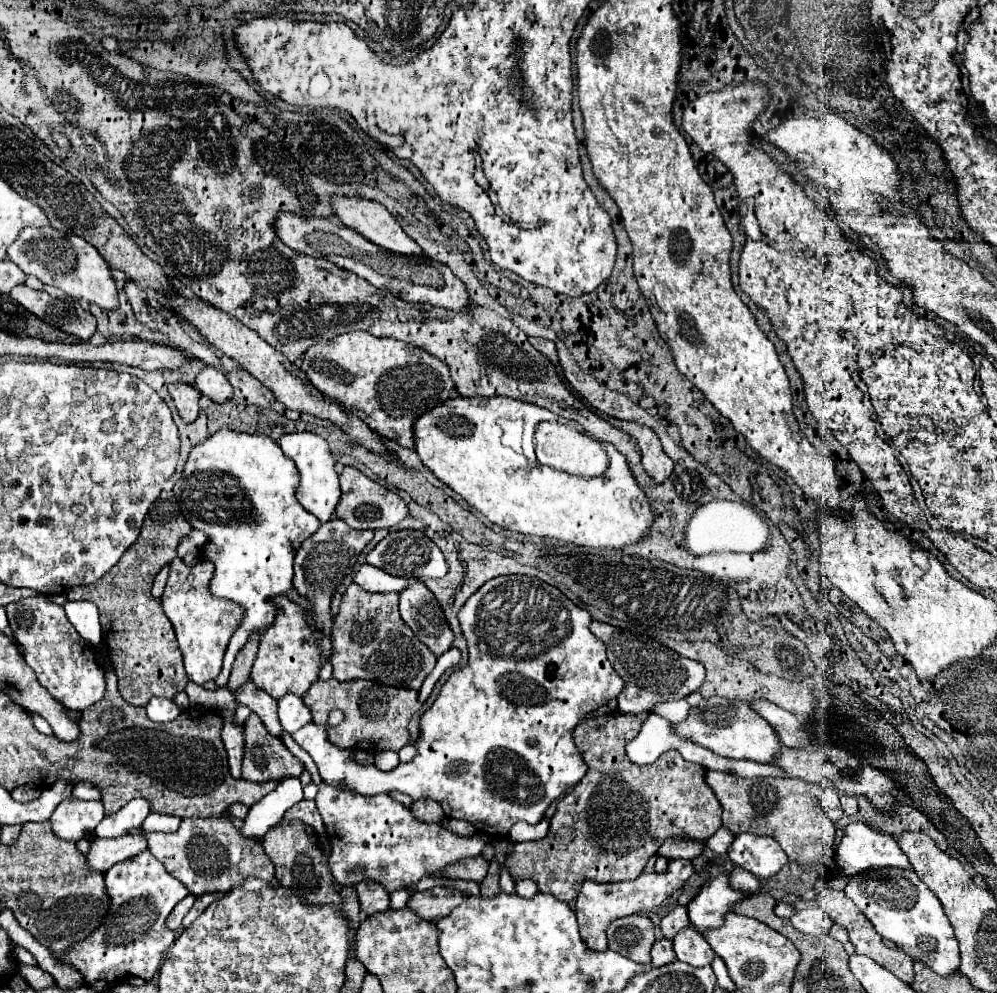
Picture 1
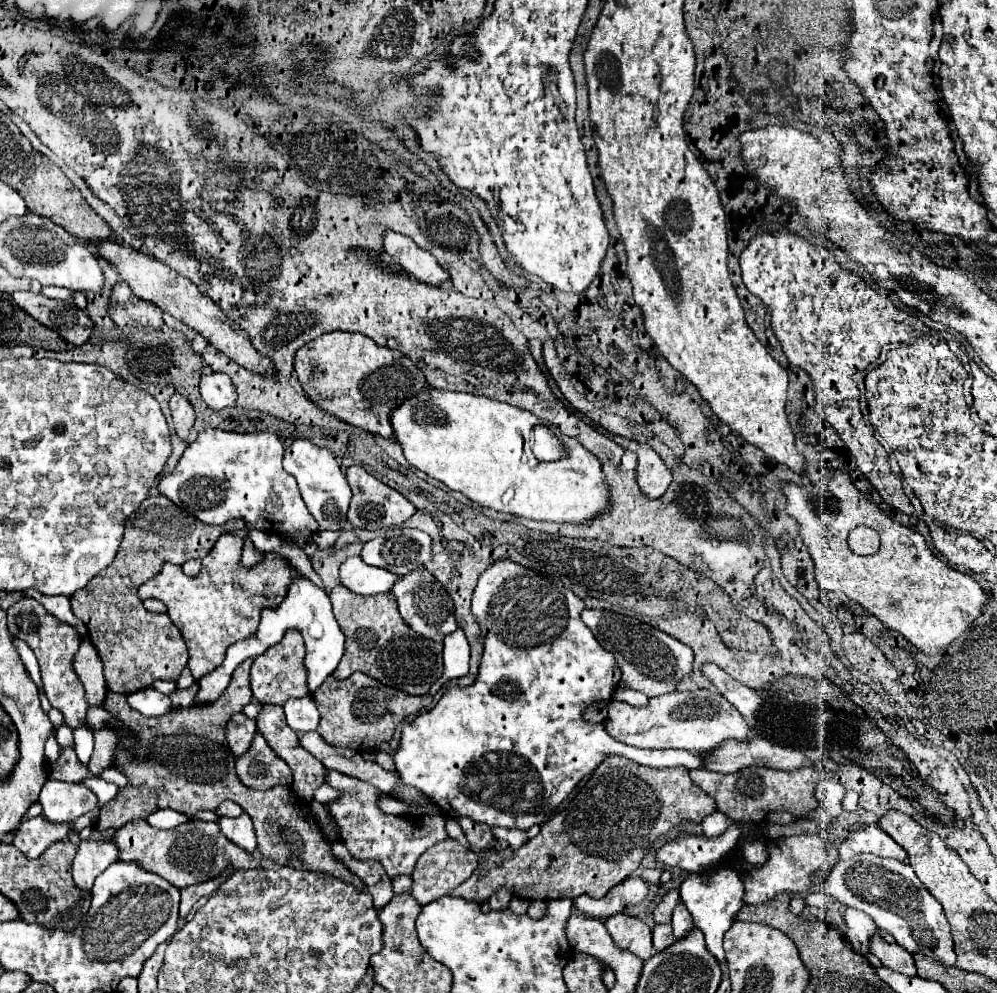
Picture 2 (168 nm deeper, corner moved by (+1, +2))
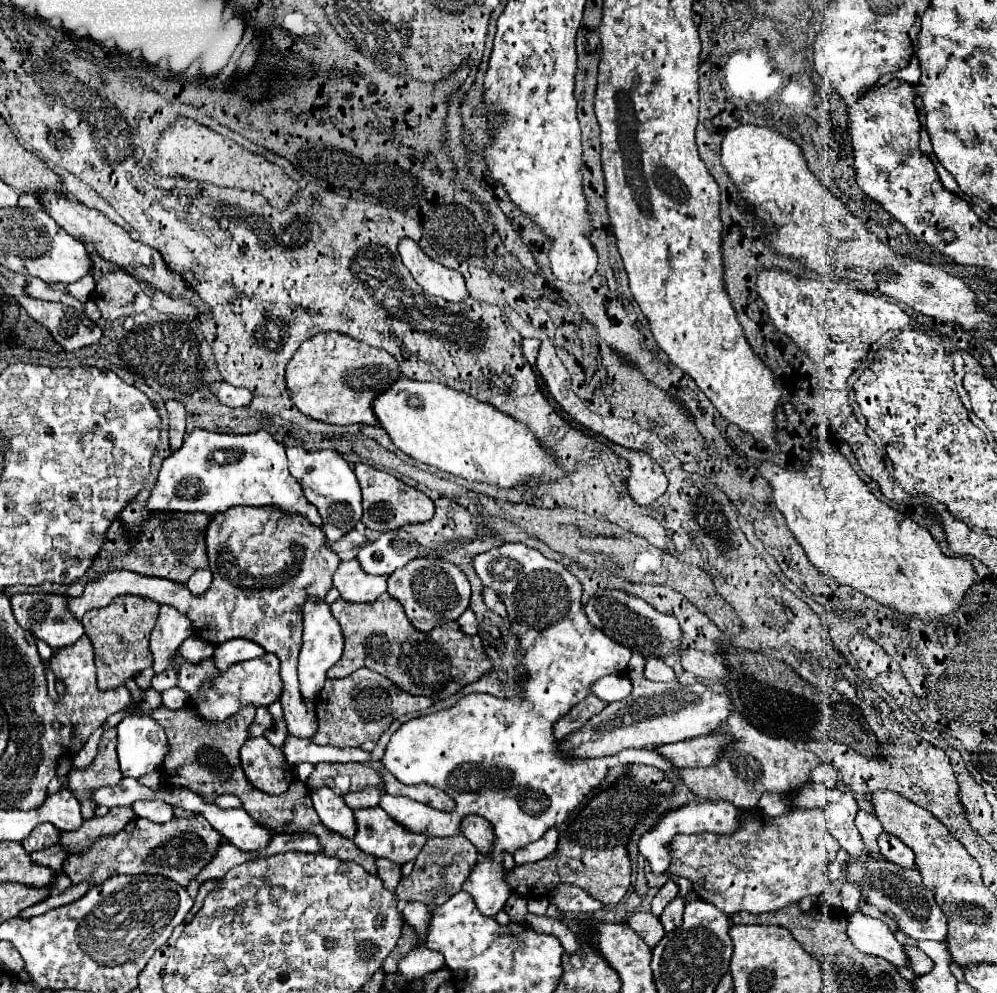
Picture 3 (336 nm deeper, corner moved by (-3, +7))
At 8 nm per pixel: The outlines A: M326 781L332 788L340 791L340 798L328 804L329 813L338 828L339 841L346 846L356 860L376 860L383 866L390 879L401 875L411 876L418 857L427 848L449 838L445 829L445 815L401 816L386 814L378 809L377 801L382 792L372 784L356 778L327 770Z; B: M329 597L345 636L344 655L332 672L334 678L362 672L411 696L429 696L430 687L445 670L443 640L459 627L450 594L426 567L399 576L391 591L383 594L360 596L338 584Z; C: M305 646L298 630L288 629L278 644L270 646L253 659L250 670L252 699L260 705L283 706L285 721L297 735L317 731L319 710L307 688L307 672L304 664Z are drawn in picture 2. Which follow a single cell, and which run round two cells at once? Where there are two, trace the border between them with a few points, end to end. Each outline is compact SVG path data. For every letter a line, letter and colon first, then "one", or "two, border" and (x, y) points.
A: one
B: two, border (391, 590), (401, 618), (417, 633), (442, 642)
C: two, border (309, 693), (300, 697), (290, 697), (283, 705)

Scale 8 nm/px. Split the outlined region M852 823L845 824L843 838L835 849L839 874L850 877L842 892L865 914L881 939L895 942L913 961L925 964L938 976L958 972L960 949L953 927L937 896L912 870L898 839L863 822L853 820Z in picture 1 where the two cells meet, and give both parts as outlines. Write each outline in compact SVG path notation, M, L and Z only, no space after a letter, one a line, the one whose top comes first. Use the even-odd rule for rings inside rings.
M853 820L853 824L845 824L844 834L841 841L836 845L835 861L838 865L838 872L844 876L853 877L869 869L878 868L912 868L911 863L901 847L899 847L898 839L891 834L880 832L876 828L872 828L868 824Z
M912 868L869 869L850 877L842 892L865 914L866 920L873 924L881 939L895 942L913 961L925 964L938 976L947 977L959 971L960 949L953 927L937 896L933 895Z

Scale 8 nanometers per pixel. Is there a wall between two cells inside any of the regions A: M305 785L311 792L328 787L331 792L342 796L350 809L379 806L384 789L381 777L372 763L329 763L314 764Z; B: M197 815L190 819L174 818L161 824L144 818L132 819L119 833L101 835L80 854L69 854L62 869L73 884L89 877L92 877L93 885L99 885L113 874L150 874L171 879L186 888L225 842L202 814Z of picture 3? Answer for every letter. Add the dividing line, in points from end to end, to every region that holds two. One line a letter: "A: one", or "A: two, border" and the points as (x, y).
A: two, border (381, 791), (375, 786), (368, 786), (355, 791), (346, 791), (341, 795)
B: one

